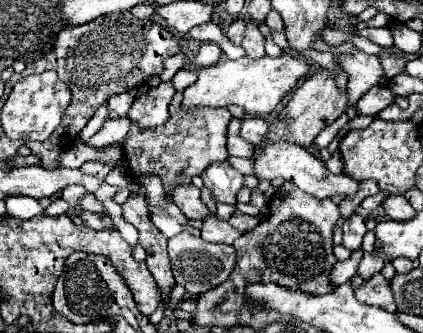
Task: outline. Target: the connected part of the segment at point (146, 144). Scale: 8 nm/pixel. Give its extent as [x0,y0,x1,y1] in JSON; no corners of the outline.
[124,92,232,194]

